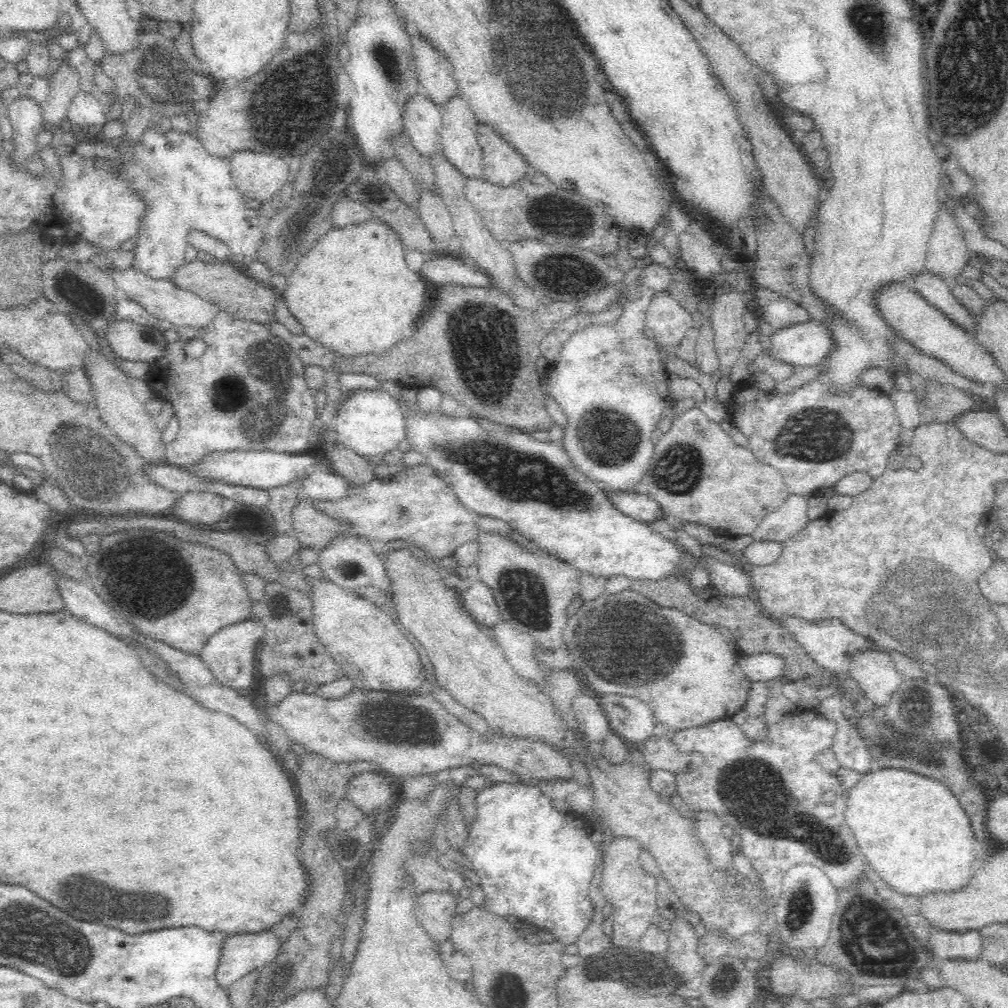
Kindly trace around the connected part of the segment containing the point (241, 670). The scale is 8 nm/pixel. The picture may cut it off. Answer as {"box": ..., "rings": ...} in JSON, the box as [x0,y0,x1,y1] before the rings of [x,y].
{"box":[198,618,265,690],"rings":[[[254,618],[229,624],[217,630],[206,640],[198,656],[222,686],[237,690],[250,688],[252,682],[256,681],[254,665],[258,663],[257,648],[265,636],[265,630],[263,623]]]}

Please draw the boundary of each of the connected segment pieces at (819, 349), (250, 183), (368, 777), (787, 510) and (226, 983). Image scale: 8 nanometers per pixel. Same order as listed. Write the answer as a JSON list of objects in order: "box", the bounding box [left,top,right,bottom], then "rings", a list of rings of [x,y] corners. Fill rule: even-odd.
[{"box":[766,319,837,368],"rings":[[[812,319],[771,334],[766,352],[798,368],[814,368],[830,361],[836,350],[837,340],[831,327]]]},{"box":[230,152,288,202],"rings":[[[236,152],[230,156],[230,173],[240,196],[266,202],[284,186],[288,166],[274,156]]]},{"box":[345,771,391,816],"rings":[[[365,771],[354,774],[345,786],[345,798],[361,809],[366,816],[374,811],[375,807],[384,805],[390,796],[391,778],[385,773]]]},{"box":[751,499,808,543],"rings":[[[807,499],[805,503],[795,502],[794,500],[786,500],[786,503],[782,507],[778,507],[773,513],[766,515],[751,533],[753,542],[771,542],[781,543],[790,538],[790,535],[796,534],[804,524],[808,521],[804,506],[807,506]]]},{"box":[217,932,280,989],"rings":[[[270,932],[226,937],[218,952],[217,983],[228,989],[230,985],[252,970],[258,970],[272,961],[280,949],[279,940]]]}]

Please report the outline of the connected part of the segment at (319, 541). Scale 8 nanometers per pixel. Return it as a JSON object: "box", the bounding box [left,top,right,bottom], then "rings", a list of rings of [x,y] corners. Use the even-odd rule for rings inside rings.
{"box":[291,498,347,550],"rings":[[[304,498],[291,513],[291,528],[291,533],[299,538],[304,547],[311,547],[315,550],[326,546],[330,536],[347,534],[347,532],[342,532],[338,525],[334,525],[334,521],[330,521],[330,518],[322,517],[322,514],[309,508]]]}

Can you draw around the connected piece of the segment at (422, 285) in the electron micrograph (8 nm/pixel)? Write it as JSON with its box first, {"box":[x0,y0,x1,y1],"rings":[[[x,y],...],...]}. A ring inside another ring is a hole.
{"box":[282,218,428,356],"rings":[[[376,218],[368,219],[354,226],[350,225],[348,228],[344,227],[338,230],[332,230],[332,228],[324,235],[324,238],[320,238],[320,242],[305,253],[300,258],[302,262],[298,264],[298,268],[292,272],[292,276],[288,278],[286,282],[286,290],[283,290],[282,298],[284,298],[289,311],[298,319],[298,322],[303,326],[305,334],[310,338],[317,340],[320,344],[327,346],[336,355],[350,356],[350,354],[362,354],[368,355],[369,353],[376,353],[376,350],[385,350],[394,346],[397,342],[400,342],[402,338],[410,338],[412,336],[412,330],[416,329],[419,322],[416,322],[416,318],[420,318],[420,312],[424,308],[424,298],[428,296],[426,292],[426,278],[418,271],[412,270],[409,267],[407,258],[405,255],[406,247],[400,239],[400,233],[394,230],[393,227]]]}

